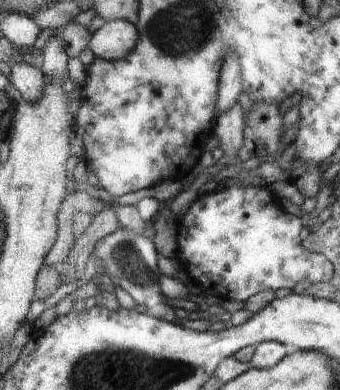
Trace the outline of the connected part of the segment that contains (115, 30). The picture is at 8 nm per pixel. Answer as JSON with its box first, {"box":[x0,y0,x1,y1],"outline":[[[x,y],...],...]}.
{"box":[89,20,138,60],"outline":[[[107,20],[92,35],[89,45],[91,51],[104,60],[126,58],[138,43],[136,24],[125,20]]]}

